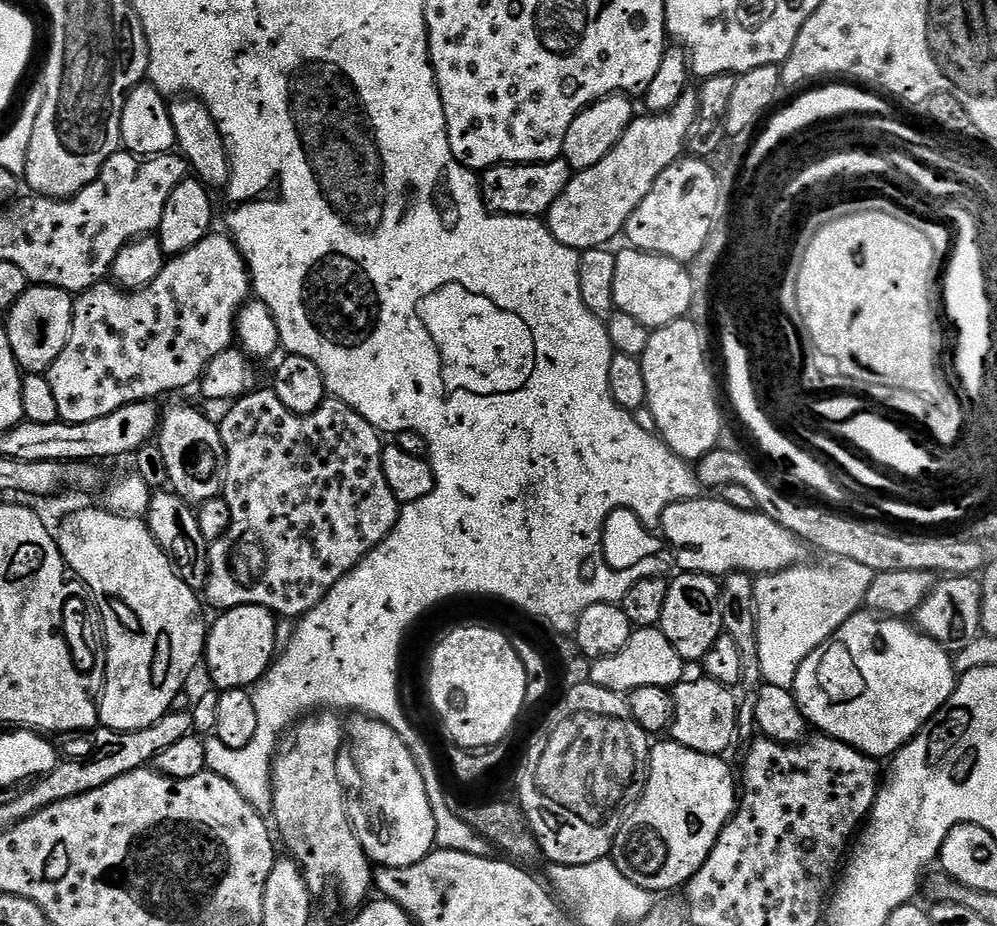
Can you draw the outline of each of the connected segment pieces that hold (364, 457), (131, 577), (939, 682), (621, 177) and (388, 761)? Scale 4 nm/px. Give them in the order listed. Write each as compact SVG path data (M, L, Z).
M253 390L248 395L240 397L229 407L232 409L225 414L224 421L221 419L218 424L224 447L222 495L224 501L230 506L232 525L230 530L226 530L226 534L222 534L222 538L218 538L218 542L214 542L209 547L209 578L206 595L208 594L208 600L216 607L216 610L227 610L249 604L250 606L262 606L280 618L283 616L299 618L310 610L314 610L314 606L318 606L318 602L322 602L322 598L326 598L330 594L332 587L342 577L350 574L350 570L358 567L364 561L364 557L369 556L388 537L390 530L394 530L402 505L394 498L394 494L386 482L386 474L382 470L382 454L385 445L380 444L381 433L377 432L374 426L370 426L370 422L366 422L366 418L362 418L362 414L358 414L345 404L325 402L318 410L305 416L299 416L286 410L286 406L282 406L282 401L278 399L276 392L260 391Z
M107 507L80 508L60 524L55 533L56 542L67 571L76 576L83 587L94 594L102 614L108 653L102 665L102 691L98 696L99 723L115 732L146 730L158 718L173 711L176 695L184 691L187 675L201 663L206 643L206 620L200 613L201 597L191 589L179 574L166 553L159 546L143 519L119 516Z
M861 610L800 663L791 689L796 693L802 714L817 733L841 740L866 756L891 758L947 702L957 679L948 649L924 635L919 628L900 618L881 618Z
M689 90L678 98L670 110L637 115L614 150L610 150L610 154L606 154L598 166L590 166L590 170L575 173L566 190L558 194L554 206L550 206L546 213L550 234L554 234L562 246L577 250L611 245L611 240L627 229L630 214L634 214L642 198L650 194L662 170L685 155L686 145L693 135L699 114L700 97L695 91Z
M360 714L355 718L357 720L346 728L350 744L352 740L353 746L356 747L356 764L360 767L360 797L354 800L354 807L350 812L352 828L373 865L381 868L414 866L425 860L436 848L434 813L430 811L433 797L426 790L426 782L422 778L414 754L410 754L399 734L390 726L370 716Z

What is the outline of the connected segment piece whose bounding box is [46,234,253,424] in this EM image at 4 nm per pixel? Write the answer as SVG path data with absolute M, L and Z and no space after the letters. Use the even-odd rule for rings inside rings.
M210 234L206 238L202 238L202 242L198 242L198 246L190 246L190 250L171 257L165 263L162 274L158 274L158 278L154 278L154 282L150 282L150 286L125 290L115 283L101 282L75 297L72 305L72 325L70 326L68 341L66 346L62 346L62 354L58 354L58 358L46 373L50 382L50 390L54 390L54 399L58 401L58 414L63 423L94 422L94 418L106 418L106 414L114 414L114 410L127 404L137 404L139 400L155 401L156 396L162 395L163 392L180 392L183 388L190 387L191 384L193 387L199 381L204 368L210 366L210 362L214 362L214 358L218 358L218 354L222 354L227 348L233 347L234 341L237 339L236 318L238 310L243 308L253 295L252 278L248 275L248 266L244 263L244 255L232 241L231 235L216 235Z

